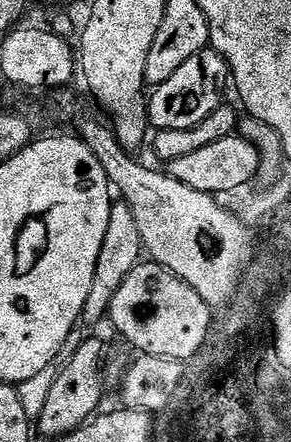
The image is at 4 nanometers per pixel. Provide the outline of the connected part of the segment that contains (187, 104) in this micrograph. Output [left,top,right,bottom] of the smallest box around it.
[147,48,227,131]

